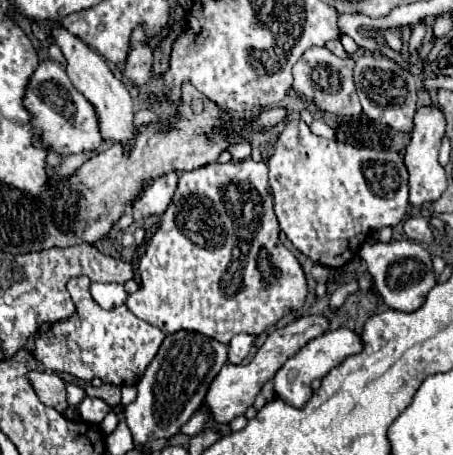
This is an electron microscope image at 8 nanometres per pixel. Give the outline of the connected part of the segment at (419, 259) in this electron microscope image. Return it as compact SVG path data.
M407 239L395 243L365 241L359 249L359 255L367 263L369 273L373 275L375 289L391 309L405 311L405 313L417 311L425 303L429 289L435 285L431 255L415 241L407 241Z

